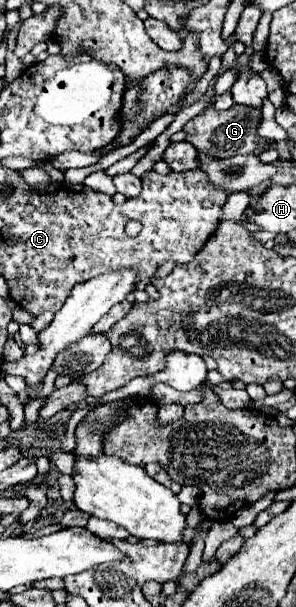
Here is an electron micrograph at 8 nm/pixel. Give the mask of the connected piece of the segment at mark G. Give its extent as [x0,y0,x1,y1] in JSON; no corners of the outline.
[183,105,261,159]

